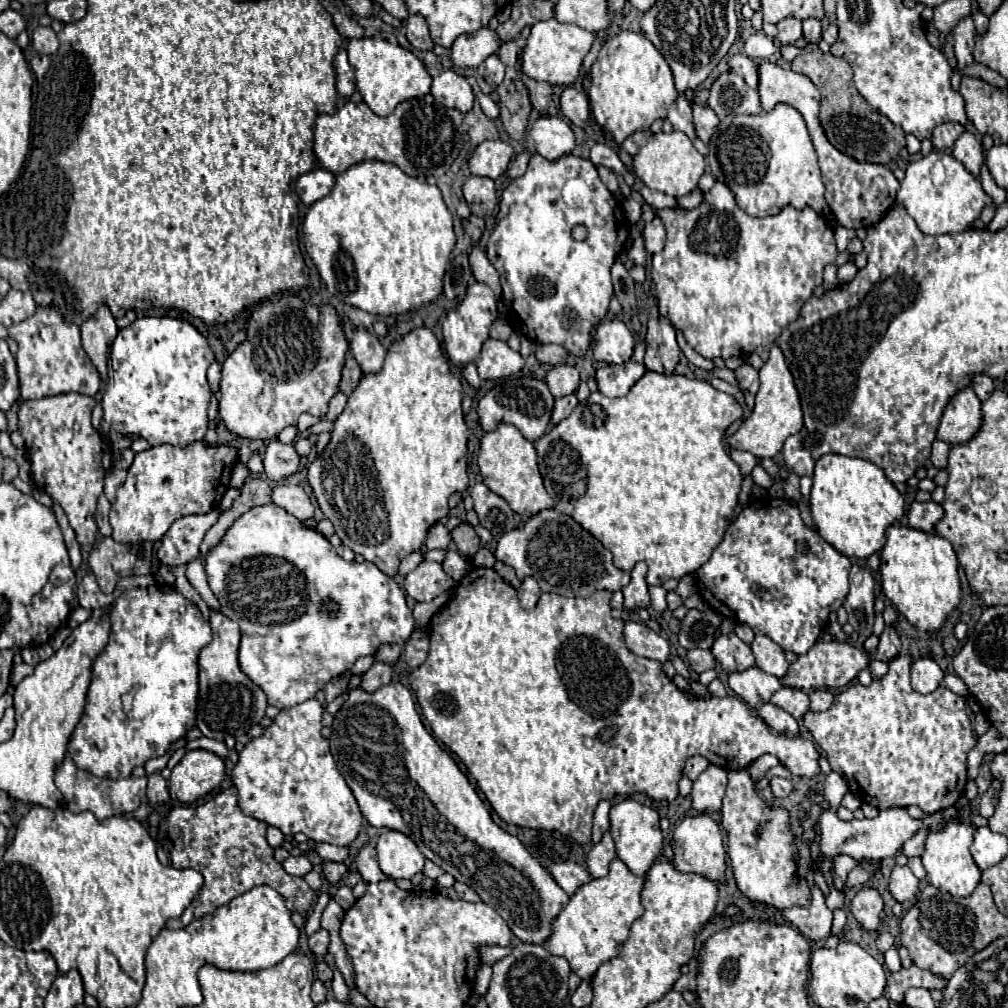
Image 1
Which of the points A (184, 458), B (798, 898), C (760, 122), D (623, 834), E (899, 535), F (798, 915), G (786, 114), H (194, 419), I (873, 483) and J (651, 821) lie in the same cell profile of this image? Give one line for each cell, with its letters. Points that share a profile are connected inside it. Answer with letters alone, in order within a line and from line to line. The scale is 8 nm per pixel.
A
B
C G
D J
E
F
H
I

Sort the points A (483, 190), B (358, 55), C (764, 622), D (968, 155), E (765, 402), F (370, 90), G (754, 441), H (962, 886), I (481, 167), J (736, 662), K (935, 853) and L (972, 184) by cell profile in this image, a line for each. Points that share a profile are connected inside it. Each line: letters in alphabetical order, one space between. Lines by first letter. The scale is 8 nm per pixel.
A
B F
C
D
E G
H K
I
J
L

